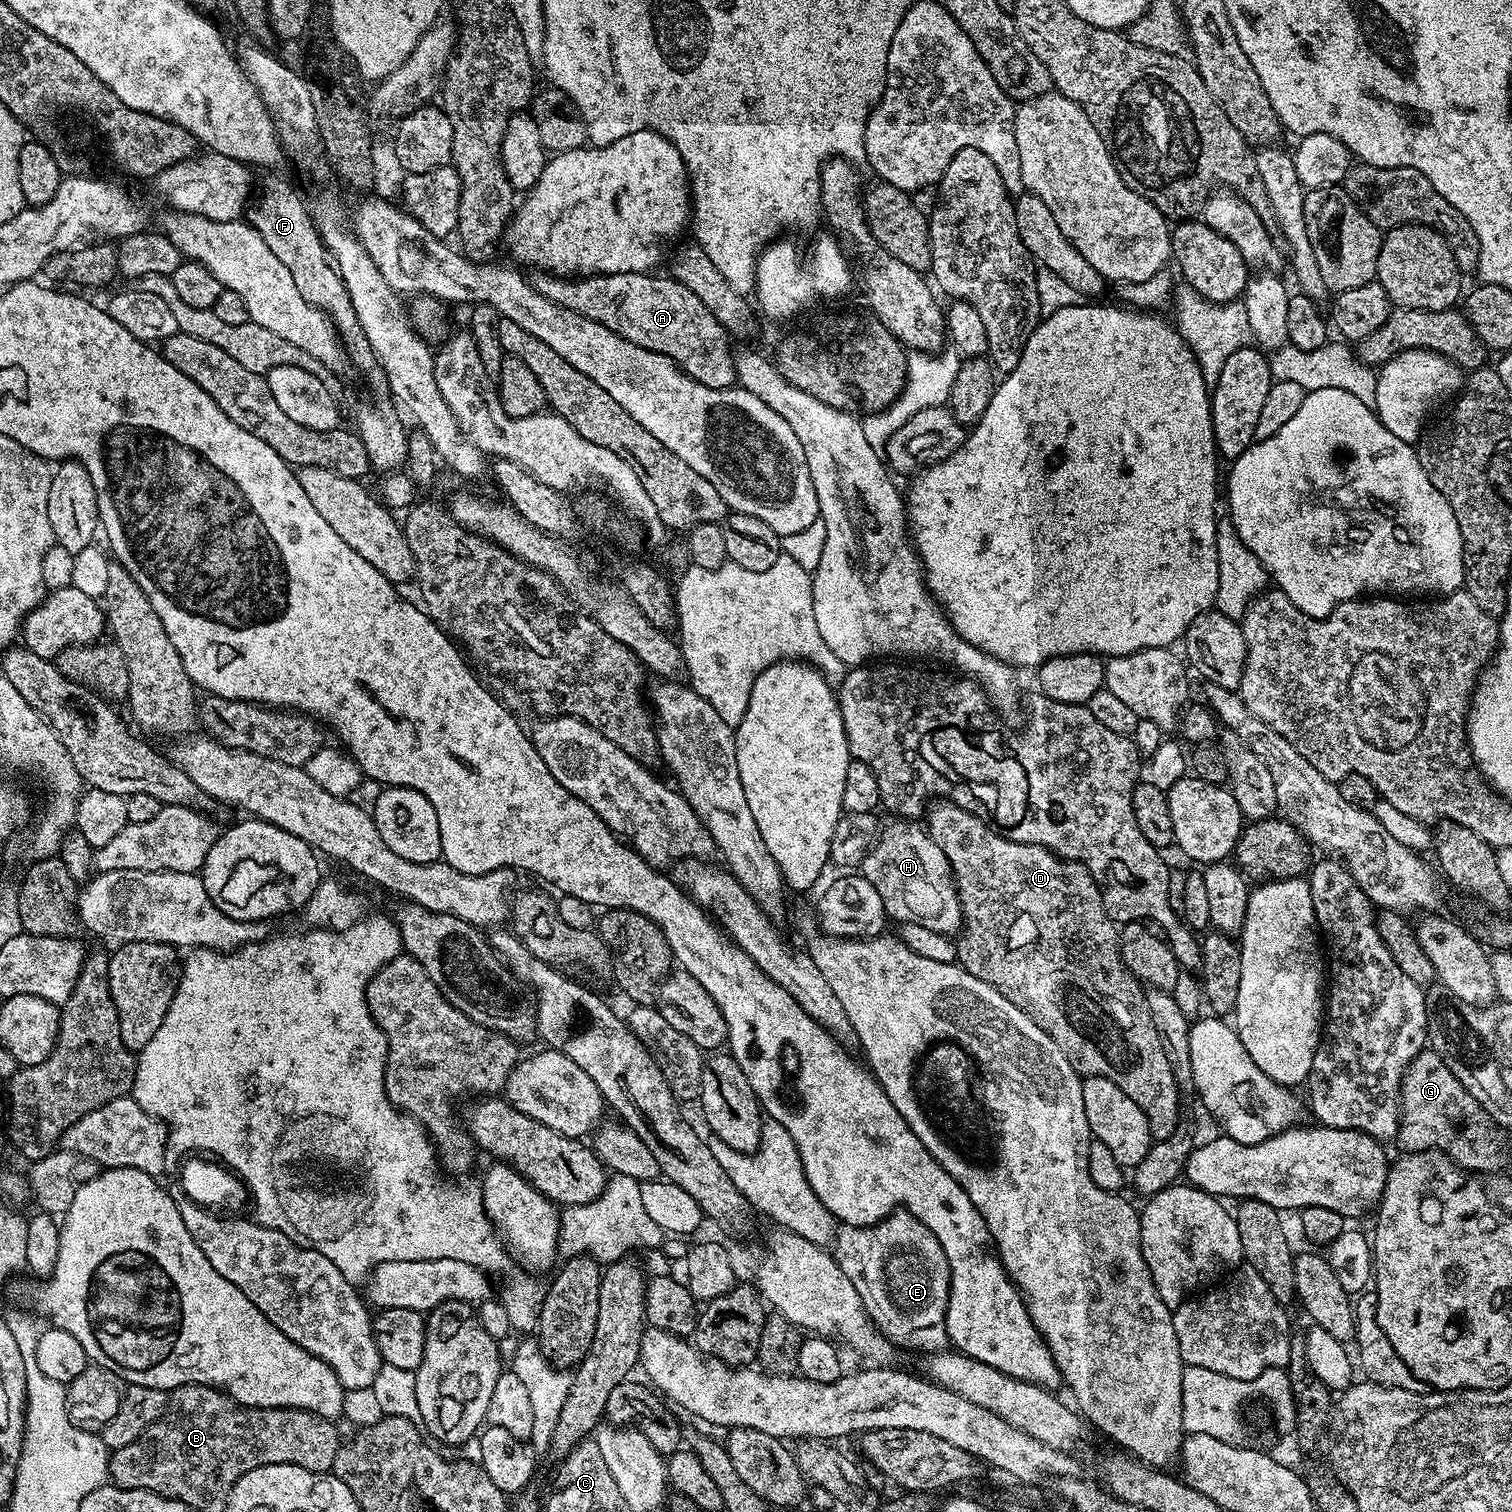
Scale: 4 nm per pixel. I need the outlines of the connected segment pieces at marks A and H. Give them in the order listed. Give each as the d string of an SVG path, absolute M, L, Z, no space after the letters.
M623 272L557 279L548 274L543 277L544 281L539 281L538 287L543 296L558 297L563 308L620 333L622 338L646 350L666 354L686 374L690 374L693 380L711 388L733 387L736 384L736 367L732 365L733 353L730 348L728 352L730 335L727 329L702 304L701 298L693 290L667 275L656 275Z
M892 818L889 821L889 824L885 823L881 827L877 841L866 854L862 865L863 876L882 897L885 917L889 921L900 920L901 925L926 926L926 930L941 932L947 937L951 937L952 932L959 933L964 923L964 911L960 905L960 891L956 889L956 880L952 876L952 867L946 854L942 854L938 842L934 842L934 838L929 836L927 827L920 825L919 828L915 819Z

